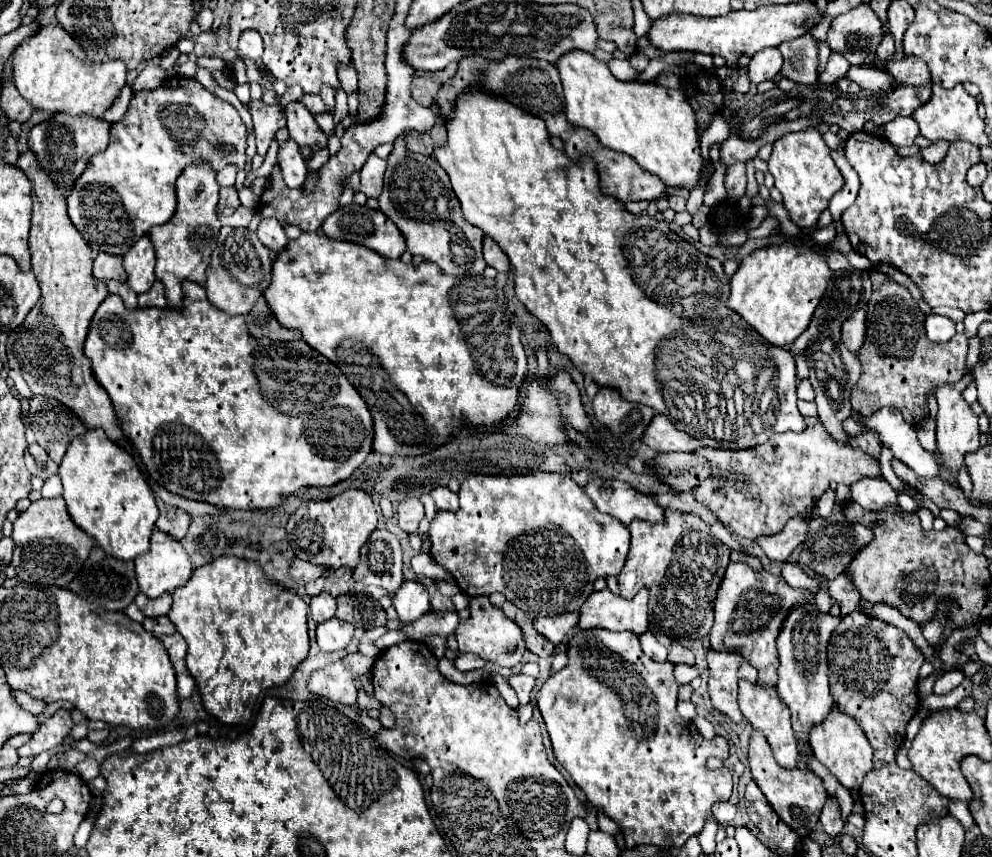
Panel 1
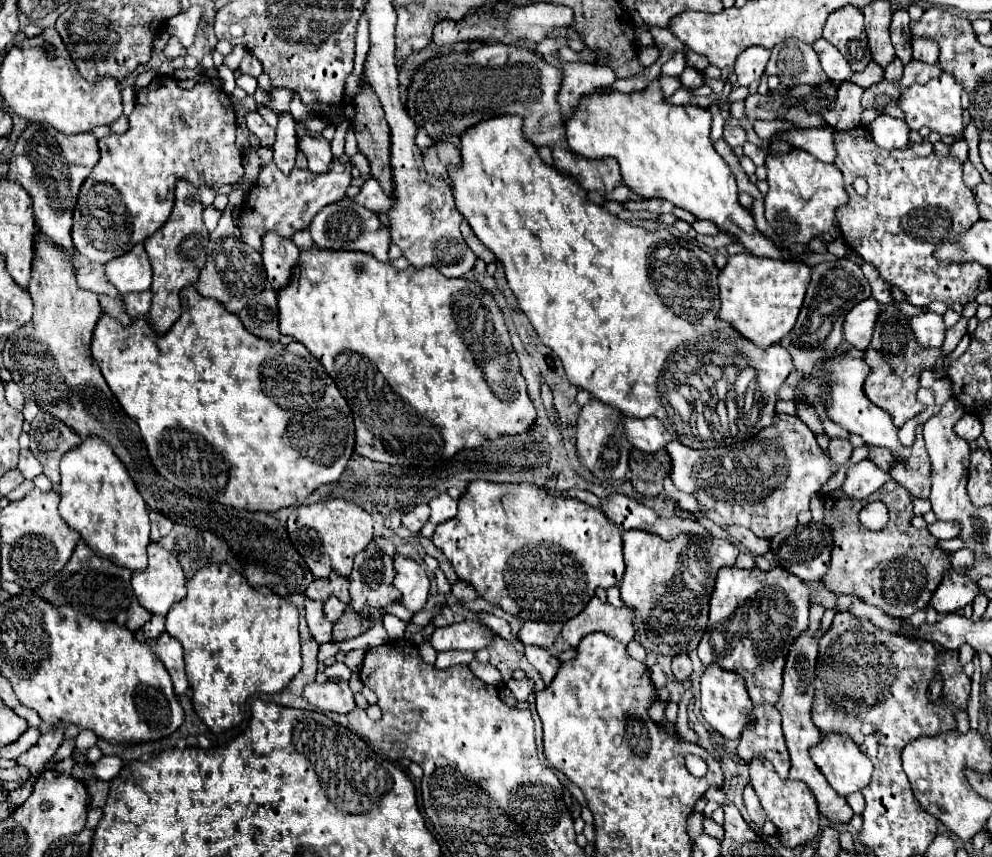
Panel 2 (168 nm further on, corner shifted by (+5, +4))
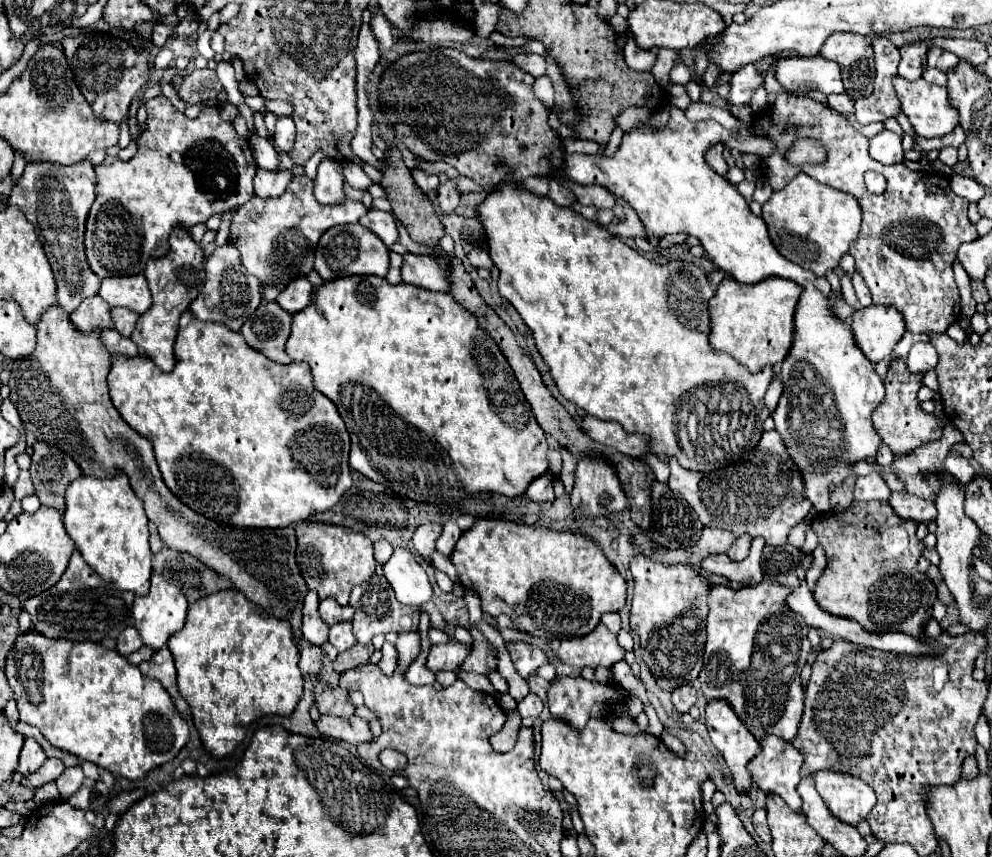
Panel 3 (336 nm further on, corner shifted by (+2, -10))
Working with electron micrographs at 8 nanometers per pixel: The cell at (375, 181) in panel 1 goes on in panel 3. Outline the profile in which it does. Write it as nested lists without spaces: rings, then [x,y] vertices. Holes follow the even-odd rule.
[[[370,209],[364,217],[360,217],[360,225],[376,233],[388,245],[388,249],[398,241],[398,225],[396,225],[394,215],[388,211]]]

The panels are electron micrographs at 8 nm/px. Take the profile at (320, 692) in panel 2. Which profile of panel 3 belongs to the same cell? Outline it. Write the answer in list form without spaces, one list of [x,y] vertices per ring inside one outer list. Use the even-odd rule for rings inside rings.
[[[322,715],[316,721],[316,729],[322,735],[328,735],[330,739],[346,741],[346,743],[352,743],[352,745],[358,745],[362,741],[372,741],[368,721],[362,719],[362,717],[356,717],[356,715],[350,721],[344,721],[344,719],[332,717],[332,715]]]

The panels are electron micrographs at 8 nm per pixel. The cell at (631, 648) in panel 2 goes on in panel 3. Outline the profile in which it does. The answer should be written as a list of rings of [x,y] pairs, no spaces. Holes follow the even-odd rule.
[[[626,661],[614,663],[614,681],[620,683],[622,687],[626,687],[628,691],[636,689],[636,685],[642,685],[640,679],[638,679],[638,677],[632,677],[632,675],[634,675],[634,673],[632,673],[632,669],[630,669],[630,665],[628,665]]]

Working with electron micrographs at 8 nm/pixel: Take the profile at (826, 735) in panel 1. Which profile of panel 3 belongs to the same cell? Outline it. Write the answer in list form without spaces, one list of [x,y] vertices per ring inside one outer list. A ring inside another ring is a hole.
[[[818,771],[816,789],[828,809],[842,821],[856,825],[876,805],[876,795],[866,781],[848,773]]]

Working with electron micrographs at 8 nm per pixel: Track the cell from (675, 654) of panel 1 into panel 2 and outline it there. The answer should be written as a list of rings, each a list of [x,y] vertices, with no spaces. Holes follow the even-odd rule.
[[[677,655],[677,657],[673,657],[673,663],[671,663],[671,667],[673,667],[675,681],[683,683],[683,681],[687,681],[687,679],[691,677],[691,671],[693,671],[693,667],[691,667],[691,659],[689,659],[687,655]]]

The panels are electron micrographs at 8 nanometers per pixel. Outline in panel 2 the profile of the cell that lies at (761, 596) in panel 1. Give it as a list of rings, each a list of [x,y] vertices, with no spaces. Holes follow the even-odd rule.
[[[723,567],[717,573],[709,605],[707,631],[697,647],[699,659],[705,667],[717,663],[727,671],[745,671],[743,679],[753,705],[775,705],[783,687],[787,649],[799,633],[807,631],[809,587],[781,567],[767,573],[757,567]]]

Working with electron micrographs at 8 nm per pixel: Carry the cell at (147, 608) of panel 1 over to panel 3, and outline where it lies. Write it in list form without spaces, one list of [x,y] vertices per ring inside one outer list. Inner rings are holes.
[[[128,627],[126,631],[122,631],[122,635],[118,637],[118,645],[116,645],[116,651],[120,655],[130,655],[134,651],[138,651],[142,647],[142,639],[138,635],[138,629],[136,627]]]

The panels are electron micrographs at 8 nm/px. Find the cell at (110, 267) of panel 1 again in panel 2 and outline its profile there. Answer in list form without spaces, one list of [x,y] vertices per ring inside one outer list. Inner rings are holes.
[[[87,263],[81,269],[77,269],[77,285],[97,295],[109,295],[109,297],[119,295],[119,291],[113,289],[113,285],[107,281],[103,273],[103,265],[99,263]]]

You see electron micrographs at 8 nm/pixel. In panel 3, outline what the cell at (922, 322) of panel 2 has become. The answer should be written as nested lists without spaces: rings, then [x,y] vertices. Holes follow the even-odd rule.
[[[914,343],[906,359],[908,371],[912,373],[934,369],[936,363],[938,363],[938,351],[934,349],[932,343]]]

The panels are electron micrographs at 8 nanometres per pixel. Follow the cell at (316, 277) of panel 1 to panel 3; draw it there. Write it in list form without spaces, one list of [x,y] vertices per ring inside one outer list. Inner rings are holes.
[[[348,275],[334,281],[324,281],[314,291],[314,303],[292,315],[292,331],[286,343],[286,353],[294,361],[306,361],[310,365],[316,389],[332,399],[338,407],[338,413],[342,415],[352,437],[350,467],[366,475],[368,479],[382,483],[400,497],[446,507],[456,507],[460,501],[466,499],[466,495],[480,491],[496,491],[506,497],[516,497],[526,491],[530,481],[548,471],[548,443],[544,443],[546,435],[538,427],[532,407],[524,399],[510,363],[506,361],[496,341],[478,325],[478,319],[460,303],[456,303],[450,293],[436,293],[408,283],[390,285],[386,279],[374,275]]]

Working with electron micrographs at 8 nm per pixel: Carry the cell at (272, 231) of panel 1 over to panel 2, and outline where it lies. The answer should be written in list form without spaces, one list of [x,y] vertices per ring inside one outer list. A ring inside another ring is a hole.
[[[267,233],[263,237],[263,267],[267,281],[275,291],[281,291],[291,281],[293,271],[299,265],[299,253],[301,251],[293,241],[287,241],[277,233]]]

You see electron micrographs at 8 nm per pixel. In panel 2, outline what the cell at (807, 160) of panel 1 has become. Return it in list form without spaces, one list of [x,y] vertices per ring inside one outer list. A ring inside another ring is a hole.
[[[795,149],[783,157],[767,155],[767,183],[765,219],[779,239],[787,243],[807,245],[813,237],[837,231],[835,211],[847,203],[841,171],[835,165],[823,163],[803,149]]]

